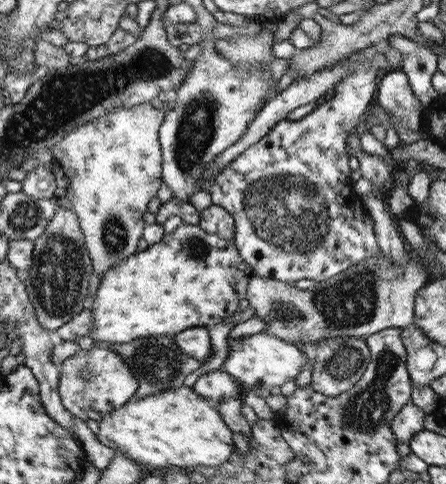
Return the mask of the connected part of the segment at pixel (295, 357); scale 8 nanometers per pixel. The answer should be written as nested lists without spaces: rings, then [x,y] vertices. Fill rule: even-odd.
[[[263,331],[246,337],[230,339],[228,347],[229,352],[224,358],[221,369],[235,381],[239,381],[239,385],[243,383],[248,387],[261,387],[266,390],[280,387],[282,383],[295,379],[308,360],[308,355],[302,353],[295,344],[282,341]]]

